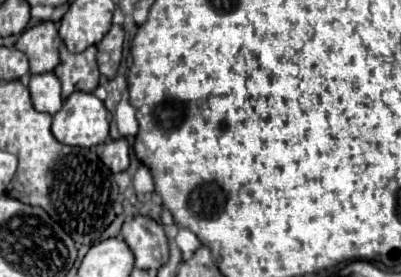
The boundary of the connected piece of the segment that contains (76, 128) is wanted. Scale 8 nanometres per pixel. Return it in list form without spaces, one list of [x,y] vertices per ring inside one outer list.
[[[72,93],[52,119],[52,133],[64,145],[92,147],[108,141],[108,109],[94,93]]]

